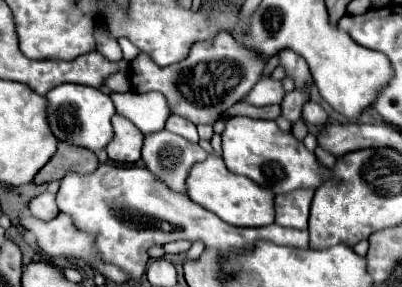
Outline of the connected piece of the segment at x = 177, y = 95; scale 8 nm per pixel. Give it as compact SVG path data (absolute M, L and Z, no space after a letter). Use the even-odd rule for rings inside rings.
M221 31L213 39L193 43L189 55L169 67L157 67L149 55L139 53L129 63L127 75L133 93L163 93L171 115L181 115L195 125L213 125L223 111L247 97L247 93L259 81L263 65L263 57L239 47L227 31Z

